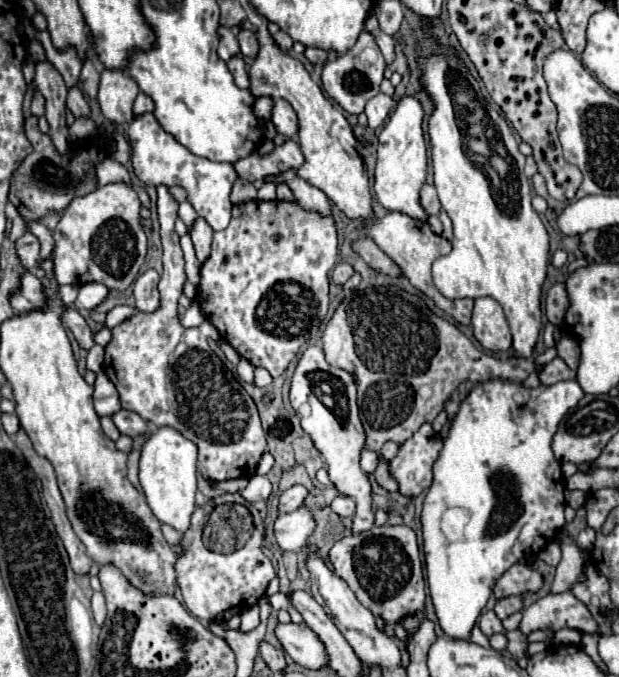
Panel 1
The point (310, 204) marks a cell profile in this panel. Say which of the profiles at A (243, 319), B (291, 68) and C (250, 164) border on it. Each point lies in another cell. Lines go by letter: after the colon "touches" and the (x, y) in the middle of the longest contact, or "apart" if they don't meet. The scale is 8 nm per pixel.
A: touches (311, 211)
B: touches (313, 185)
C: touches (281, 172)

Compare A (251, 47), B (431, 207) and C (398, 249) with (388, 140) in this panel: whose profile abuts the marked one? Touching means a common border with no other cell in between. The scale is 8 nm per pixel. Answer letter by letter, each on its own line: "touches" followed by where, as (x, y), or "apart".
A: apart
B: touches (420, 200)
C: touches (408, 215)

